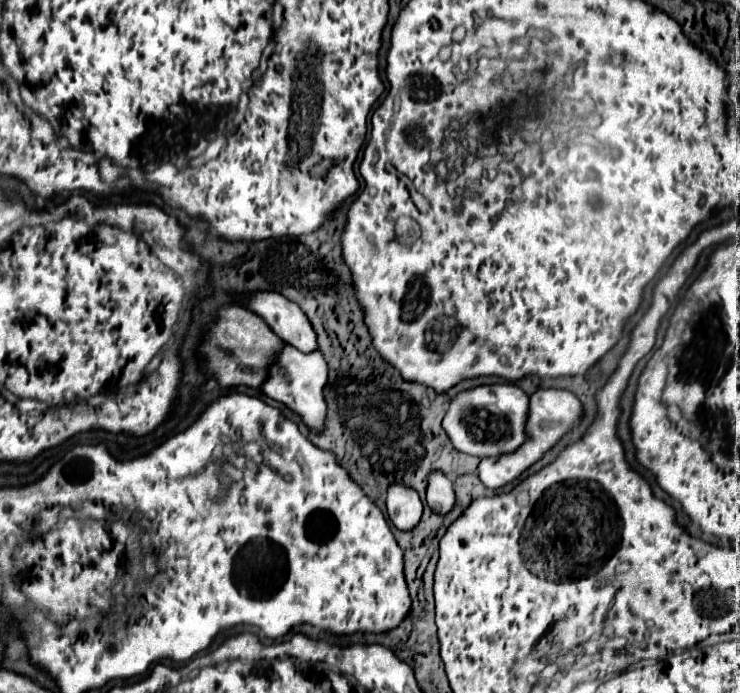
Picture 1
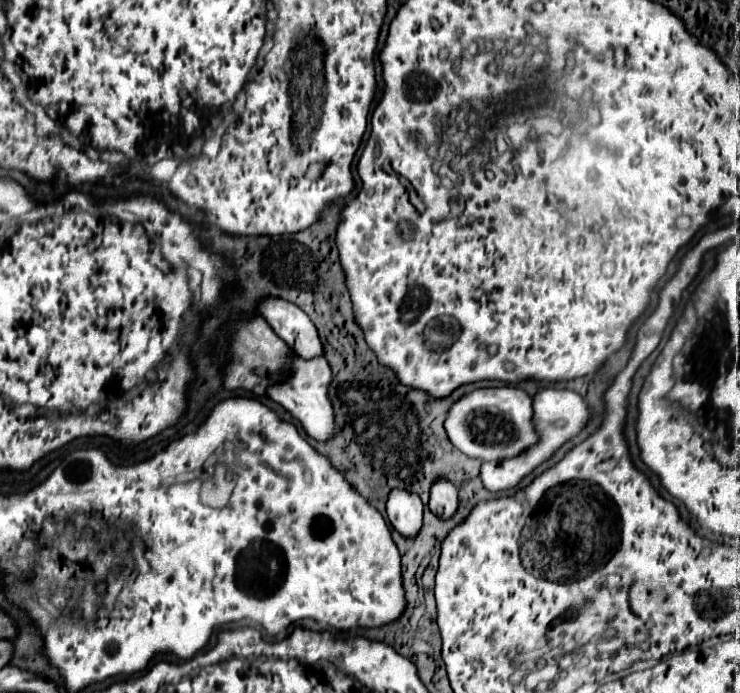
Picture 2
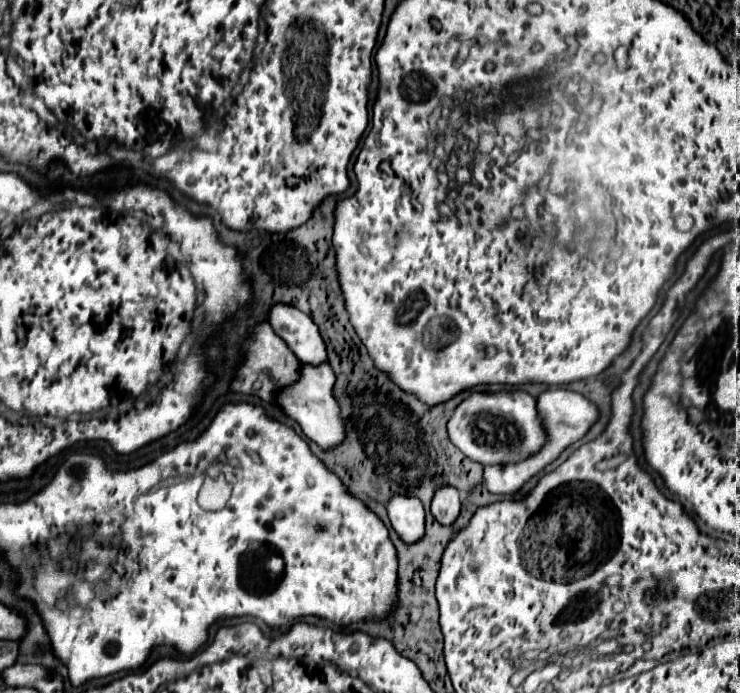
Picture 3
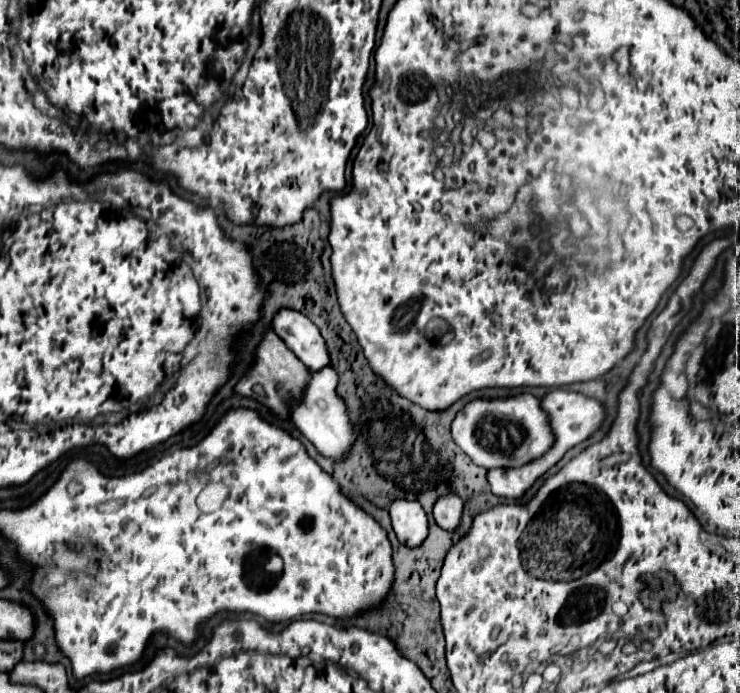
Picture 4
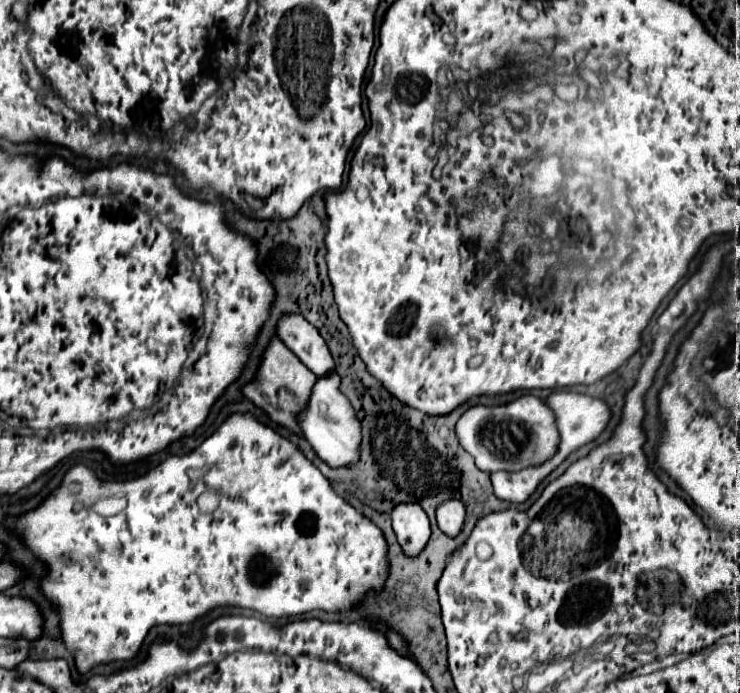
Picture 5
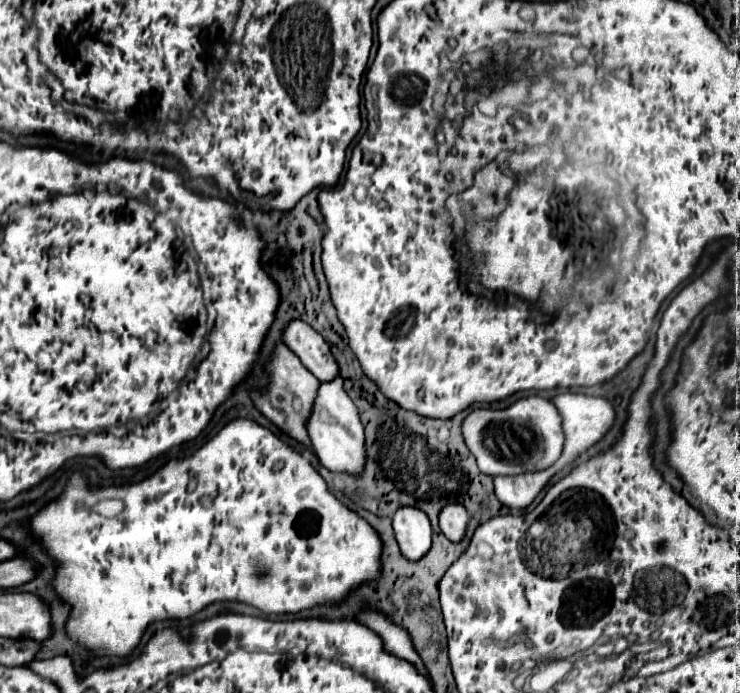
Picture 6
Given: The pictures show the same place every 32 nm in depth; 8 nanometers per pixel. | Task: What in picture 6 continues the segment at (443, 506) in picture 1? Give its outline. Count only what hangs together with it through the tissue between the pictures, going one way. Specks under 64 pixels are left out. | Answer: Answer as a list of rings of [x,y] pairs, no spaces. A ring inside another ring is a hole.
[[[446,504],[446,508],[440,510],[440,516],[438,516],[440,530],[452,542],[456,542],[464,536],[466,522],[468,522],[468,512],[462,504]]]

